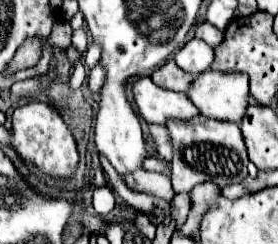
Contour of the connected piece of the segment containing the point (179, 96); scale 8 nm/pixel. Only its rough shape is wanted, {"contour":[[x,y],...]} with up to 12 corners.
{"contour":[[149,77],[133,85],[147,123],[189,121],[199,109],[185,93],[161,89]]}

